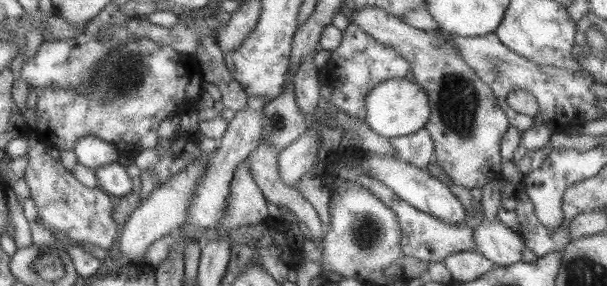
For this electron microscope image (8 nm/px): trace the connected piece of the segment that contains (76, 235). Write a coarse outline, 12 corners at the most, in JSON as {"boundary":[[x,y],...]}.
{"boundary":[[28,137],[38,217],[76,246],[118,240],[111,194],[80,183]]}

